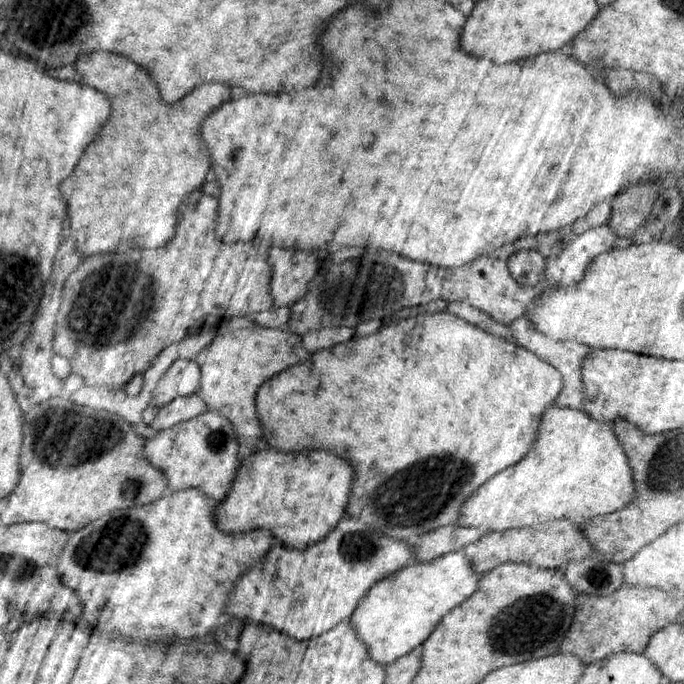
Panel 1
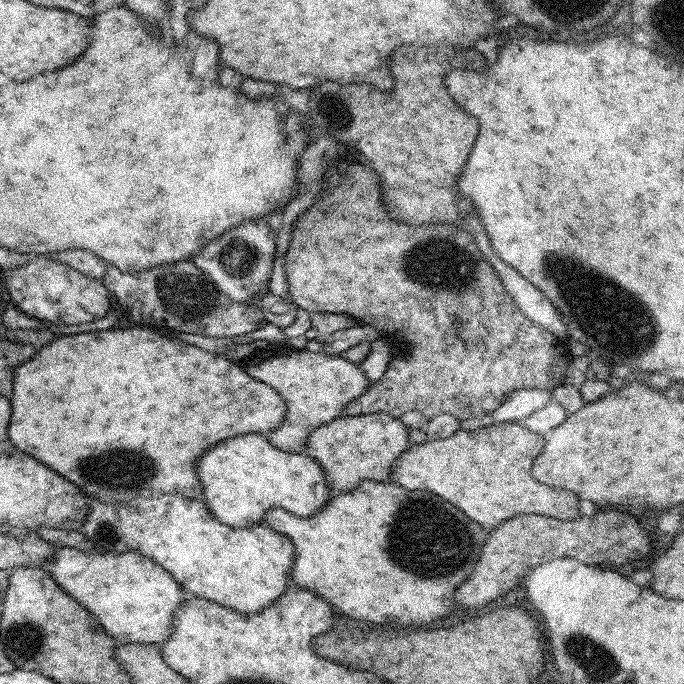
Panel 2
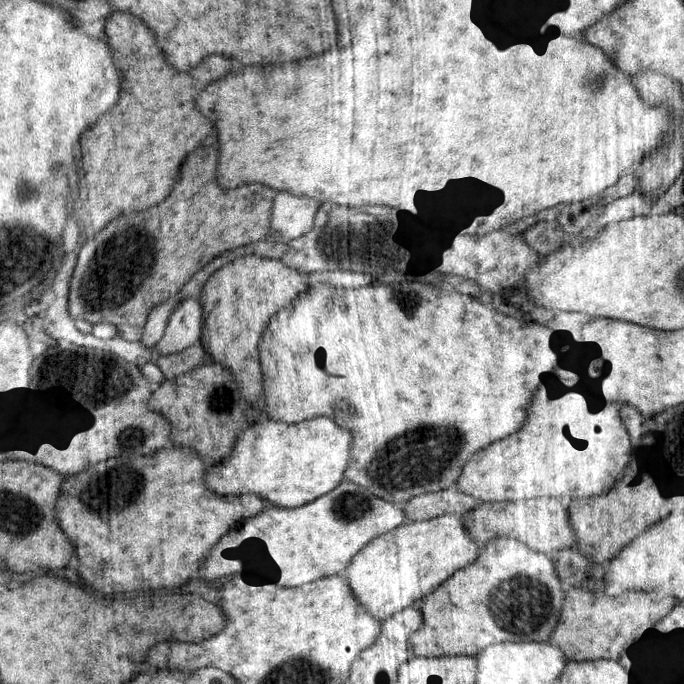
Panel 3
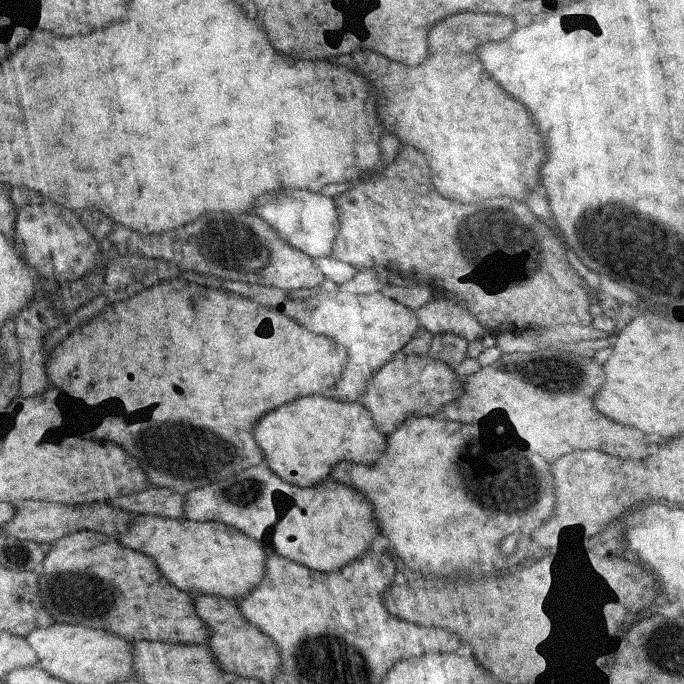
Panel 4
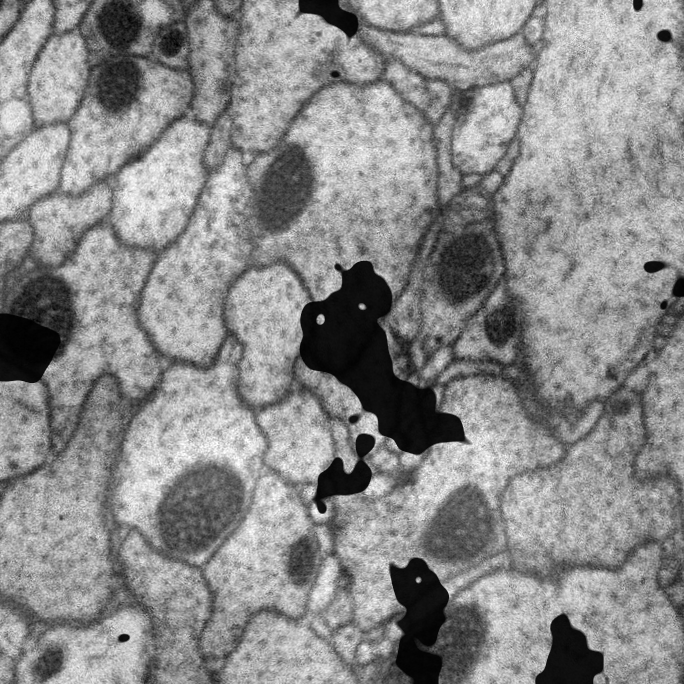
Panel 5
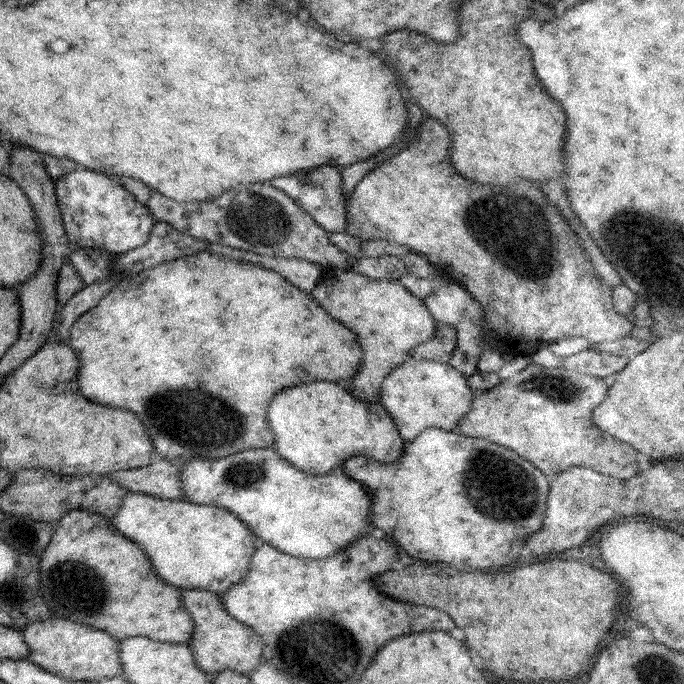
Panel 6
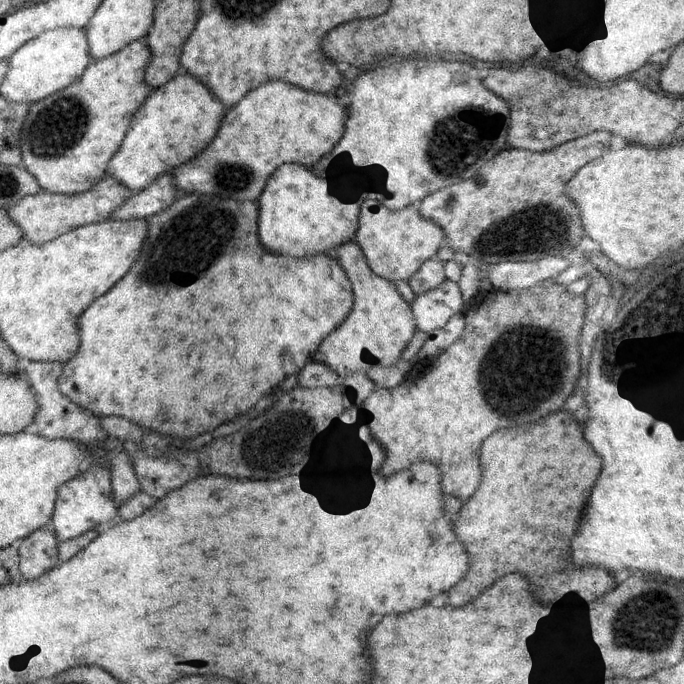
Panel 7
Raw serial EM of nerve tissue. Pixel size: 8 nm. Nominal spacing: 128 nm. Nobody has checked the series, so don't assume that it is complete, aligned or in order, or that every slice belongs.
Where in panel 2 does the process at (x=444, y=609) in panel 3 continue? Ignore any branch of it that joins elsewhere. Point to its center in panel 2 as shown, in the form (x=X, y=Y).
(x=45, y=630)

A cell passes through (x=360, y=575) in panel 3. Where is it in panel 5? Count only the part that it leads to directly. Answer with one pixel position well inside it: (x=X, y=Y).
(x=154, y=197)

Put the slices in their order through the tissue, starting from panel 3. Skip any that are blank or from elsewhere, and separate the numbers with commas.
3, 1, 7, 4, 6, 5, 2

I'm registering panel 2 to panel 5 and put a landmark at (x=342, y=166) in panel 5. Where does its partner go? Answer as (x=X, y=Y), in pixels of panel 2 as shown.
(x=111, y=424)

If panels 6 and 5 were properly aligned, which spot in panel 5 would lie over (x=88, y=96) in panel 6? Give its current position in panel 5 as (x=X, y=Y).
(x=584, y=124)

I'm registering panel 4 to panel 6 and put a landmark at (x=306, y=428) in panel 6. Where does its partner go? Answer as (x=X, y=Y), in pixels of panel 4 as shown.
(x=278, y=442)

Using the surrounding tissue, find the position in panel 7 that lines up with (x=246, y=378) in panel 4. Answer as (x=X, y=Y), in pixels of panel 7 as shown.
(x=253, y=305)

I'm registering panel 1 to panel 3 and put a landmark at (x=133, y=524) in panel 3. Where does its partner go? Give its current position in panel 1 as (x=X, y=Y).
(x=126, y=574)

